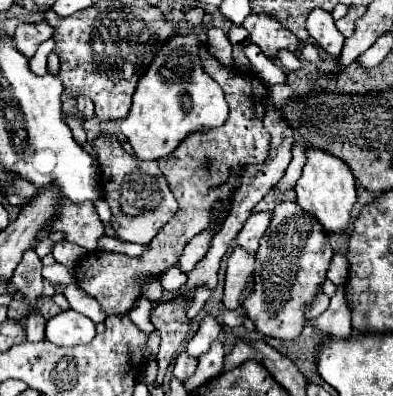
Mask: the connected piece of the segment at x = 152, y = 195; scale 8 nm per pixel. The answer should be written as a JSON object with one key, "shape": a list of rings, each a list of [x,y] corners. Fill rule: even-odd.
{"shape":[[[100,132],[92,140],[92,150],[100,164],[100,184],[104,198],[112,210],[110,224],[118,238],[134,244],[150,244],[160,228],[178,210],[178,202],[174,200],[162,172],[158,170],[158,162],[144,162],[128,154],[114,132]]]}

